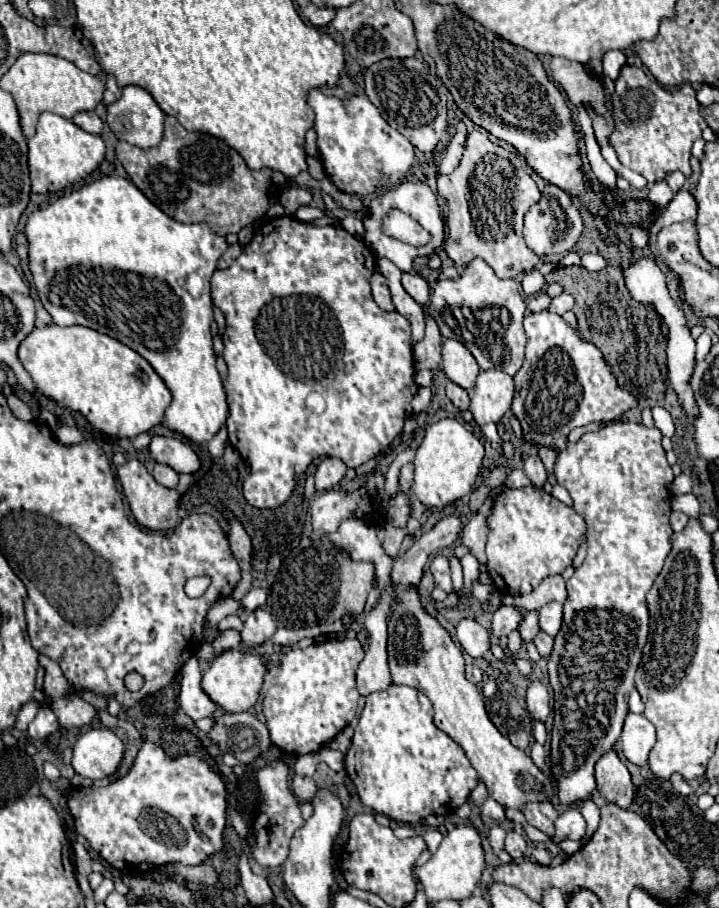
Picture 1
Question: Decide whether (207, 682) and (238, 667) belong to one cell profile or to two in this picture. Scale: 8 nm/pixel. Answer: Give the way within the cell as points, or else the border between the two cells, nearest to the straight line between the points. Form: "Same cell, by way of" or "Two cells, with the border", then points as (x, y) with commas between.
Same cell, by way of (210, 676)

